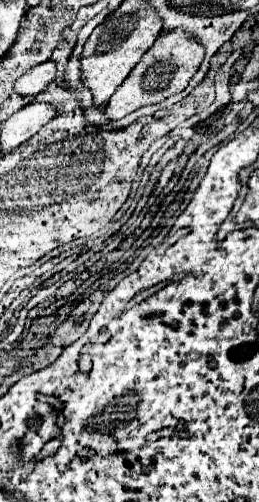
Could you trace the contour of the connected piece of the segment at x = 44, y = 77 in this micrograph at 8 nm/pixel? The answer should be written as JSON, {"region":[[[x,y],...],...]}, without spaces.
{"region":[[[50,60],[50,62],[44,62],[44,64],[38,64],[34,66],[28,74],[20,76],[16,80],[16,92],[20,92],[22,96],[36,96],[40,92],[46,90],[46,86],[56,78],[56,64]]]}

